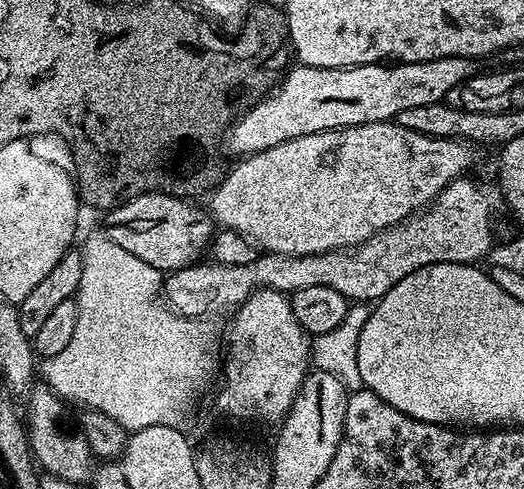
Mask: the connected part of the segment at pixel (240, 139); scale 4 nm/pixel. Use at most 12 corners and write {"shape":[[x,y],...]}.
{"shape":[[478,60],[297,65],[234,119],[244,157],[444,101]]}

